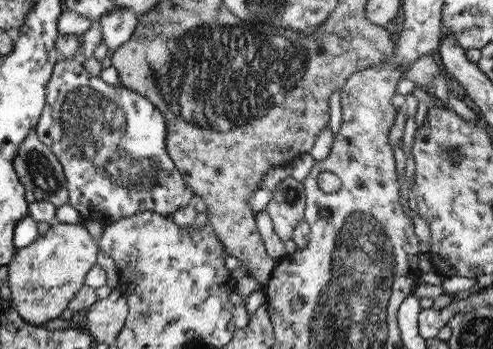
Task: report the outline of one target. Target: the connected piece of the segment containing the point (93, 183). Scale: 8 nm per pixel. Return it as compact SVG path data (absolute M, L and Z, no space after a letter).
M82 59L59 60L56 63L51 81L48 83L47 104L44 106L40 122L37 124L35 132L39 135L40 141L44 142L45 146L48 146L56 154L56 157L60 159L65 172L65 179L68 182L68 203L73 208L77 208L85 220L96 220L105 226L122 218L132 217L134 214L145 211L170 216L175 211L185 208L185 206L191 203L191 198L195 195L193 188L185 182L181 173L176 169L173 159L167 152L167 147L165 146L165 140L167 140L167 123L165 123L165 117L161 114L161 111L157 110L157 107L153 106L153 103L149 102L148 98L145 98L145 95L141 95L137 91L129 90L125 87L109 85L100 76L89 74L87 69L82 65Z

